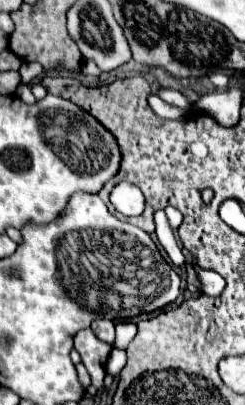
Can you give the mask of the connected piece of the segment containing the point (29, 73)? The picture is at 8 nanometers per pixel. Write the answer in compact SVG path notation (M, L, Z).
M23 63L19 67L19 73L21 73L21 83L31 83L33 79L37 79L39 75L43 75L43 65L41 63Z

